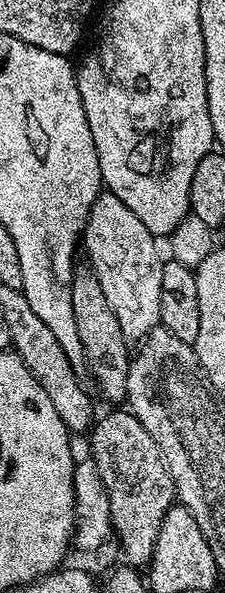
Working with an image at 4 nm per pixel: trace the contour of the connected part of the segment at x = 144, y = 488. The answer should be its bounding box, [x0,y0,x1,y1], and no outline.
[88,411,174,569]

